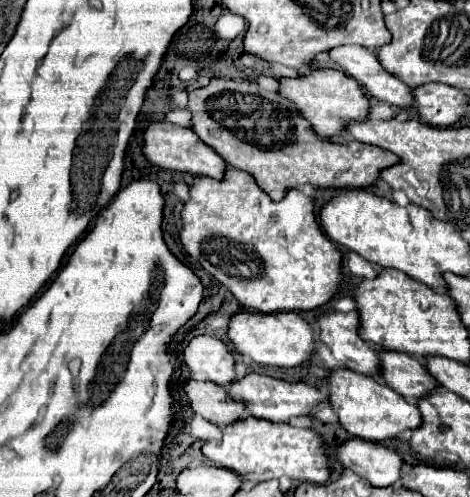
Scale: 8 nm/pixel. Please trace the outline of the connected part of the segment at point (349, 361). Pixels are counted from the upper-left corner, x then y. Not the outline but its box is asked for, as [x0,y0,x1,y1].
[318,313,380,375]

